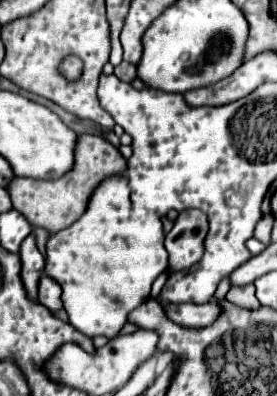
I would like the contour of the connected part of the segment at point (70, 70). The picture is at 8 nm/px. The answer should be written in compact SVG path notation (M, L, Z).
M66 55L64 59L62 59L62 63L60 63L60 73L66 77L66 79L70 79L70 81L74 81L74 79L80 79L80 75L82 75L82 59L78 59L76 55Z

